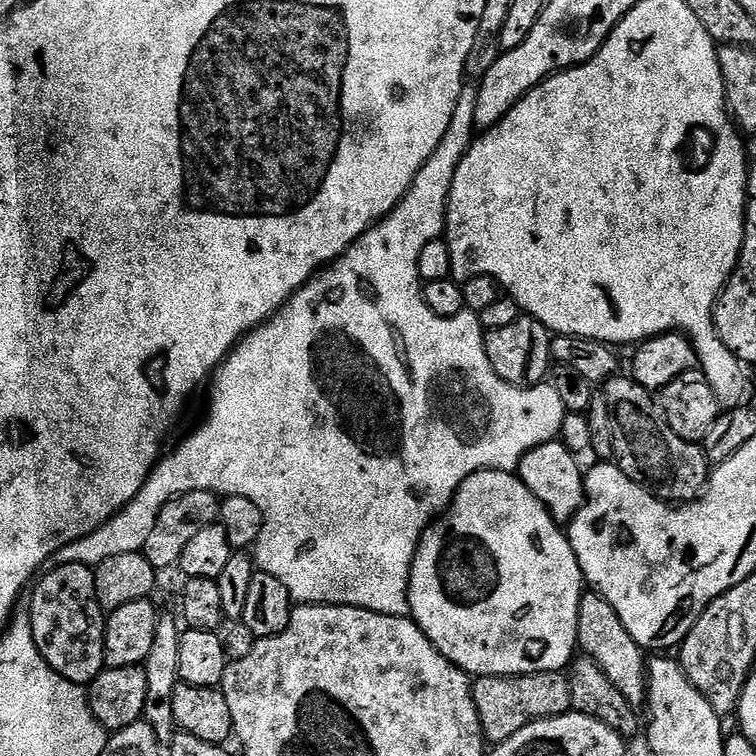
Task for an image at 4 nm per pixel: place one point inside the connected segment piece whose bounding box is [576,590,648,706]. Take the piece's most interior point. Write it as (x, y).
(601, 636)

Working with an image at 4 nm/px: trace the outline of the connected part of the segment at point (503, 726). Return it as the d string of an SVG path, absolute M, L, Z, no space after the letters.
M535 672L525 676L481 676L472 685L474 706L478 710L484 739L495 746L514 738L518 730L535 720L558 718L572 711L570 686L564 672Z

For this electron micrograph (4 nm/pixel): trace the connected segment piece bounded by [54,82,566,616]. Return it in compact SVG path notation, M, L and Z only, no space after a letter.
M465 83L464 89L460 91L460 97L456 103L454 110L454 118L450 118L450 126L446 130L446 134L442 134L442 142L438 142L438 146L434 150L432 157L426 162L426 166L422 166L422 170L418 170L418 174L414 178L414 182L408 188L407 194L398 202L398 206L394 206L394 210L388 216L383 216L374 227L366 230L354 241L343 254L331 264L320 269L311 280L308 280L300 289L288 299L288 303L284 305L281 311L275 312L264 324L259 328L249 332L239 344L233 348L232 353L228 355L219 368L216 369L210 380L210 388L212 384L212 397L208 400L208 413L204 416L204 421L173 450L172 453L161 455L156 461L156 466L152 473L146 478L144 485L138 494L129 502L126 507L118 514L114 514L102 527L94 530L88 536L82 537L81 540L76 540L72 544L67 544L64 548L59 548L54 557L57 565L62 564L87 564L95 566L106 562L106 558L114 558L118 554L134 554L143 549L146 538L149 537L150 530L154 528L154 522L158 518L158 514L168 505L168 501L174 496L181 496L187 492L194 490L206 490L207 492L215 492L217 496L223 498L226 496L245 496L250 498L250 502L254 502L254 506L258 506L258 510L262 514L262 526L260 533L254 545L254 564L257 569L266 574L270 574L274 578L278 578L278 582L282 582L282 586L286 586L286 590L291 594L293 601L297 605L302 604L345 604L346 606L354 606L355 608L365 608L371 612L378 614L390 614L391 616L408 616L410 609L408 606L408 579L412 573L412 559L420 545L422 534L428 529L429 524L437 519L451 505L453 496L456 491L462 486L462 482L466 482L466 478L470 478L475 472L510 472L515 473L520 467L520 460L534 446L540 446L546 442L557 439L562 430L563 420L565 418L564 407L562 406L562 398L558 398L558 390L554 390L551 382L535 384L532 388L519 388L513 384L507 384L502 378L498 378L498 374L494 374L494 366L490 366L490 358L486 358L486 350L484 349L485 330L480 325L479 315L475 312L465 310L462 314L454 314L454 318L438 318L438 314L434 314L434 310L430 310L430 306L426 306L424 301L424 289L422 281L418 274L418 258L422 255L422 249L430 242L441 239L445 235L446 225L448 223L448 195L450 194L450 186L454 182L454 174L458 170L458 162L462 162L462 158L467 154L468 148L472 145L474 133L477 131L476 123L474 122L474 102L478 102L478 87L475 83Z

